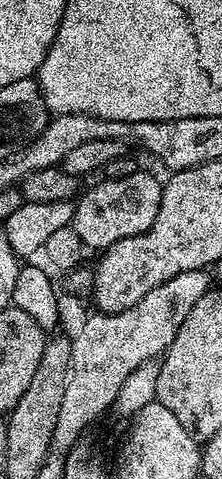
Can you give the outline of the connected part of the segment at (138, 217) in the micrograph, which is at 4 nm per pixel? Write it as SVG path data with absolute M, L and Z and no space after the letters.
M138 169L130 177L104 179L99 182L88 192L85 190L74 203L70 227L81 244L84 242L88 247L103 249L114 245L114 241L134 237L154 225L162 190L159 178L156 180L154 176L147 175L144 169Z

